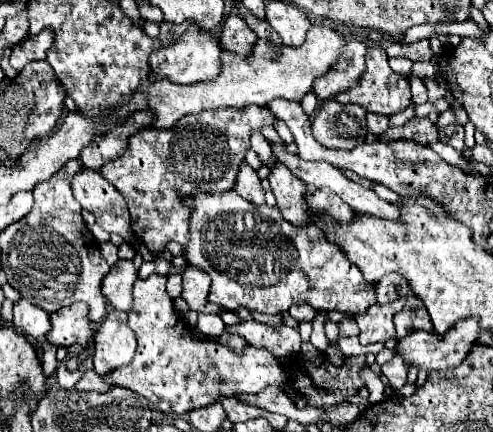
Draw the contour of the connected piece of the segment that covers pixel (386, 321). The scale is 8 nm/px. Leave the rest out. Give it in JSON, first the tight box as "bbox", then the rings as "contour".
{"bbox":[355,297,405,345],"contour":[[[405,297],[389,303],[389,305],[371,305],[363,315],[355,315],[355,321],[361,329],[359,341],[361,345],[369,343],[385,343],[387,339],[395,337],[393,315],[399,313],[405,305]]]}

